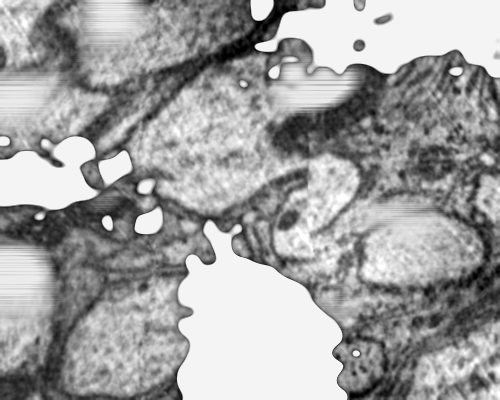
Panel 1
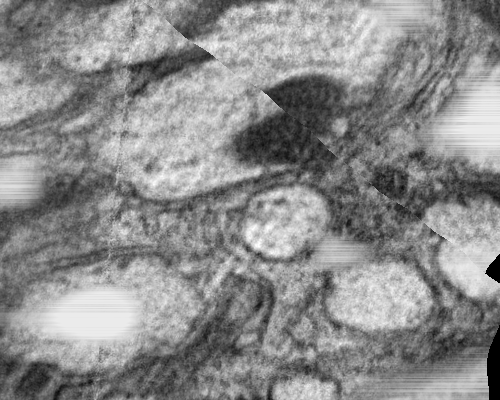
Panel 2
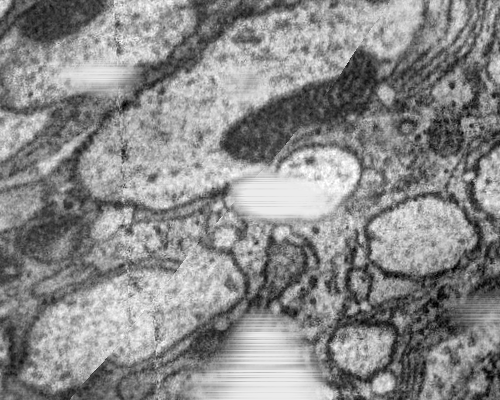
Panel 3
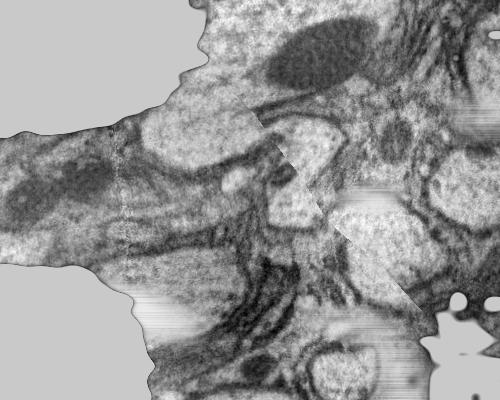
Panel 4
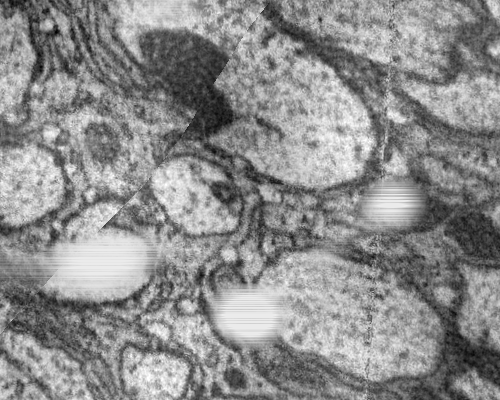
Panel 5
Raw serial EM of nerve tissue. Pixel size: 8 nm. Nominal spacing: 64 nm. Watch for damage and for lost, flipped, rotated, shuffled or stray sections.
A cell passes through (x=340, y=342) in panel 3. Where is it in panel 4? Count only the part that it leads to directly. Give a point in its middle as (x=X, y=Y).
(x=341, y=378)

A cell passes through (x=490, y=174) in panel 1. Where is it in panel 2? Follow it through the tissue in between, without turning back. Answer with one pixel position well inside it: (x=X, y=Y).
(x=471, y=236)

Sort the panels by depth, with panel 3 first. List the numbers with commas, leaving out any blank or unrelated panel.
3, 2, 1, 5, 4

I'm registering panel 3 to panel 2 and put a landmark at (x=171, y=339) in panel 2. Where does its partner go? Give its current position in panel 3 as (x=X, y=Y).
(x=224, y=314)

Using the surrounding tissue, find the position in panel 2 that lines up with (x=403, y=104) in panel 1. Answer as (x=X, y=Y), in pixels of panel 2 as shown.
(x=367, y=125)

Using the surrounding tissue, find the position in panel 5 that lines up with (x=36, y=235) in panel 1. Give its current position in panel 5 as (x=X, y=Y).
(x=496, y=250)

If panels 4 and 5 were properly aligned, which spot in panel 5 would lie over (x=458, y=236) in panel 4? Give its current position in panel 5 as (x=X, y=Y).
(x=30, y=236)

